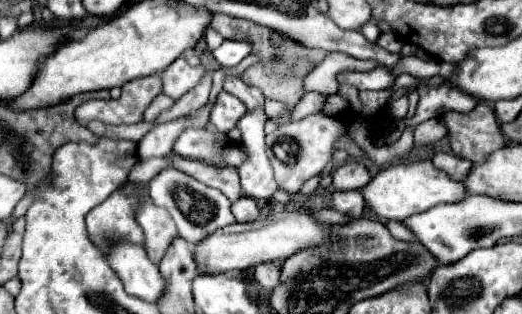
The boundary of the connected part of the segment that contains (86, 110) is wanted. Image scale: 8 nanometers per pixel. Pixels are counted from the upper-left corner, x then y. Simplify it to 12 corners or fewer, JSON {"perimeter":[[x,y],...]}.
{"perimeter":[[159,75],[133,79],[119,99],[91,99],[75,111],[81,125],[139,123],[161,93]]}

